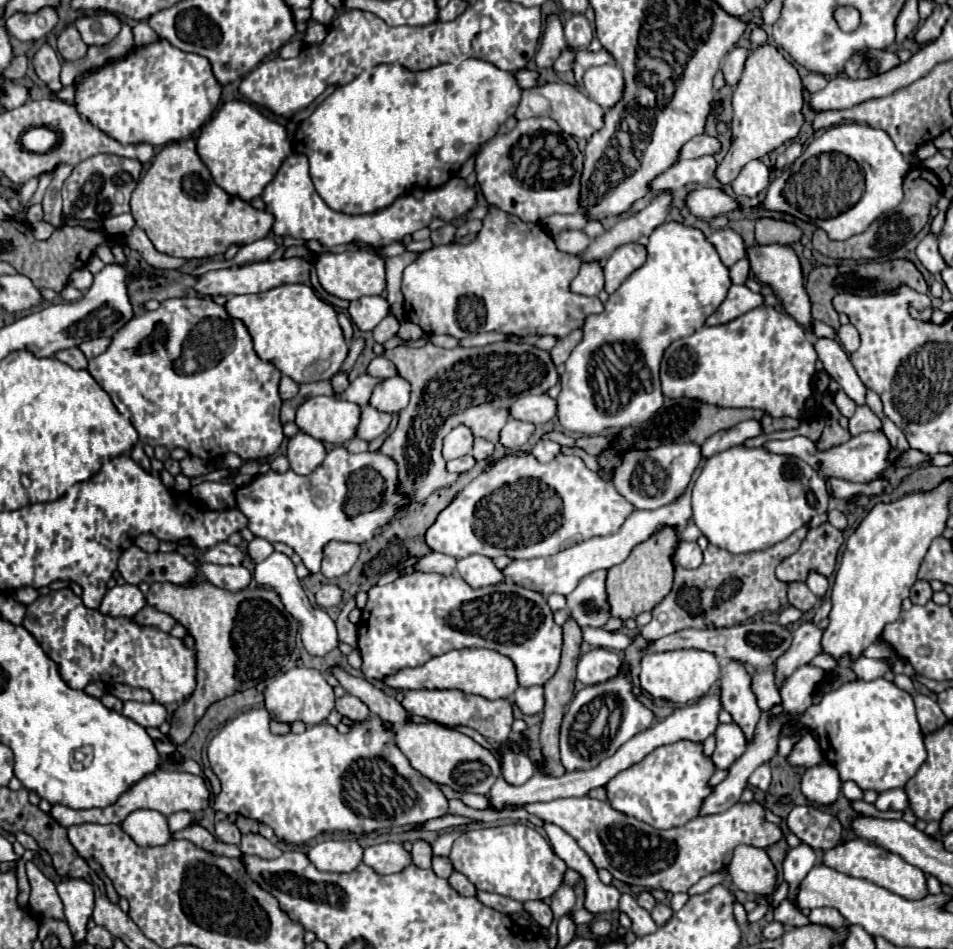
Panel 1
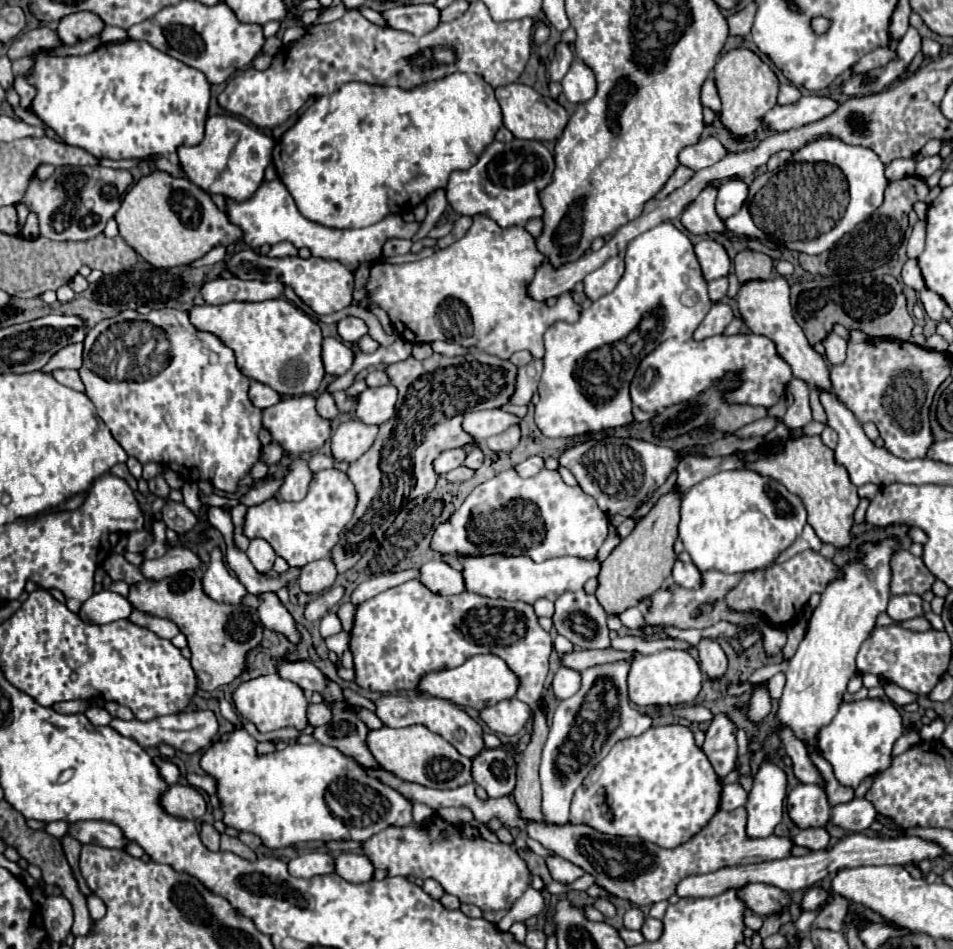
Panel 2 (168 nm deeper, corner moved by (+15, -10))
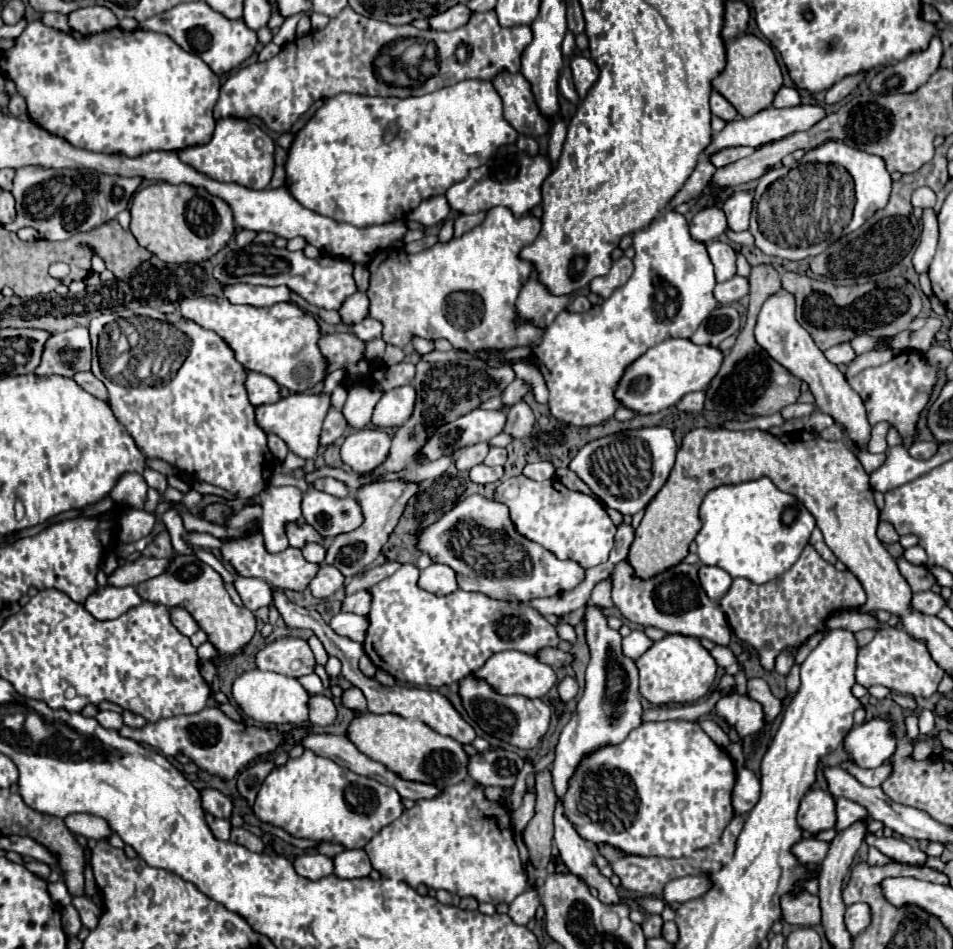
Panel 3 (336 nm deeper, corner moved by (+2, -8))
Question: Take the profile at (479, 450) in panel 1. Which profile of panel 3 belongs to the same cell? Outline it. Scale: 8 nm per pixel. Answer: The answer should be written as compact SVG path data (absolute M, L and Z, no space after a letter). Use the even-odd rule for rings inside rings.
M490 448L484 464L486 466L502 466L506 462L506 450L504 448Z

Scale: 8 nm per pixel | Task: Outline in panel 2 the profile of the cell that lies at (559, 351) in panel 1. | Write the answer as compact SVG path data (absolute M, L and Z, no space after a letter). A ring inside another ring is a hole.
M533 360L527 366L521 366L517 370L517 386L515 386L513 398L509 398L511 404L521 406L521 404L529 404L531 402L531 396L537 390L537 382L539 382L541 370L543 370L543 362L541 360Z

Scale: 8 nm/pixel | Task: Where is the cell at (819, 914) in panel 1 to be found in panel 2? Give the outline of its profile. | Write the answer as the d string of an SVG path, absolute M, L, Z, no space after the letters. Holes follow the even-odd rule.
M837 894L833 898L833 902L821 910L821 914L815 920L815 926L817 928L827 928L827 930L841 932L843 924L845 924L845 910L847 910L847 906L849 906L849 900L841 898Z

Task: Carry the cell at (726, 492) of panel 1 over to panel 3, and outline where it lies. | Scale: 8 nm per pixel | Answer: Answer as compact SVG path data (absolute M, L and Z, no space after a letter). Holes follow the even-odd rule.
M770 478L744 484L722 484L710 490L700 506L702 528L696 536L700 562L718 566L732 578L746 578L754 584L770 582L788 570L802 554L814 530L814 516L792 494L778 490Z

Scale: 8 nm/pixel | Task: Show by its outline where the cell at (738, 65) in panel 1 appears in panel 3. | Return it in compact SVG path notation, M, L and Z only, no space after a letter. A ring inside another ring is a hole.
M712 90L712 96L710 96L710 110L712 110L714 116L720 116L720 118L726 120L726 122L734 120L736 114L738 114L738 112L732 108L732 104L730 104L720 92L716 92L716 90Z

